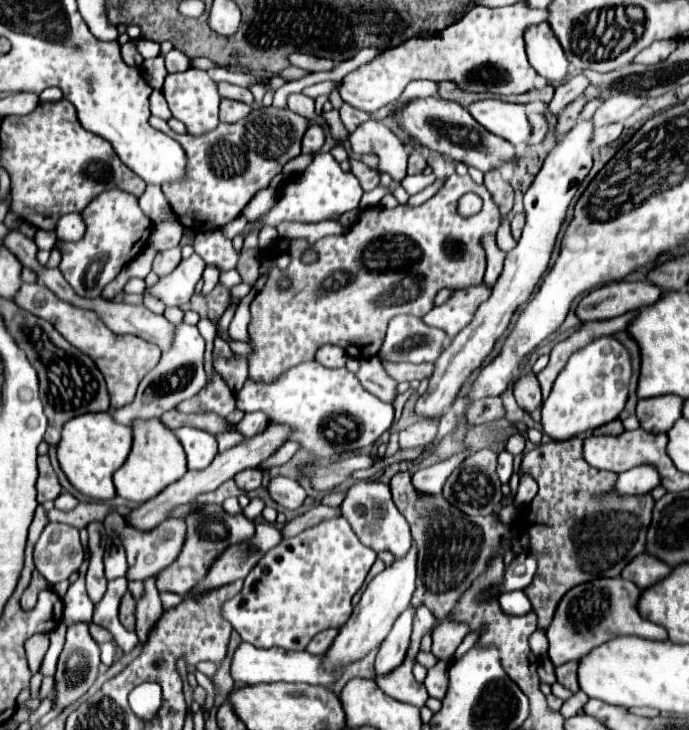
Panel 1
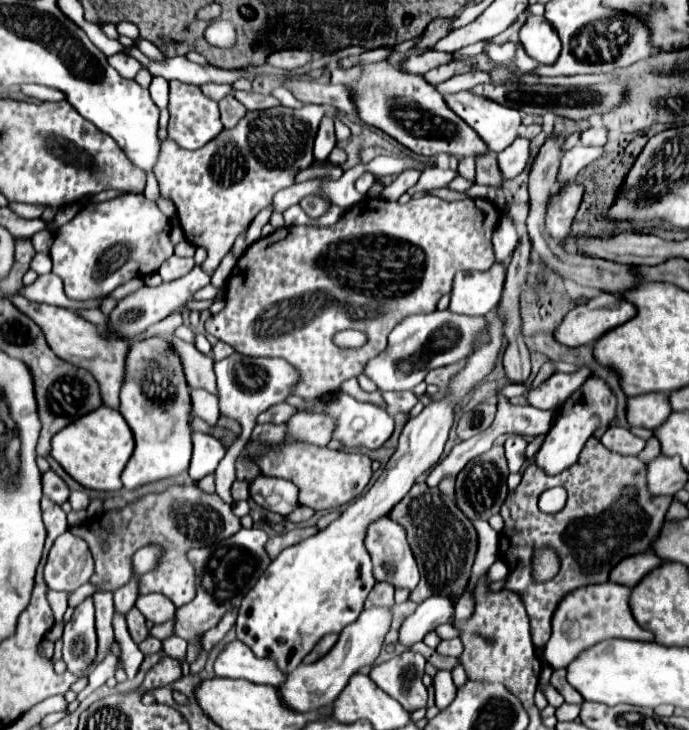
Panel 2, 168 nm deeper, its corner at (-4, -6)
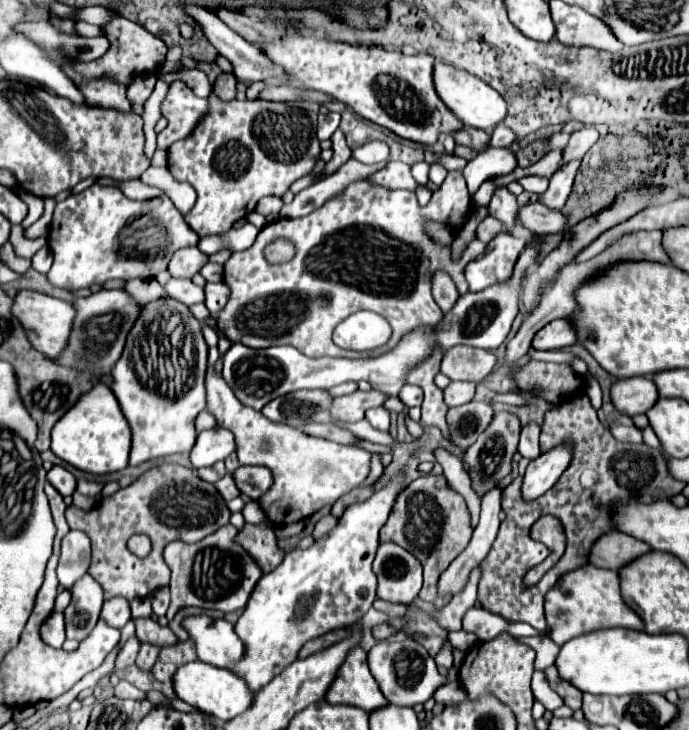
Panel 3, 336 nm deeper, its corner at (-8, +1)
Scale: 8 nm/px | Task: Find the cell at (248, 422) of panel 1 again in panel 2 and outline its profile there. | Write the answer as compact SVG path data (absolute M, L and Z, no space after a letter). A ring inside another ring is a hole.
M275 404L257 416L257 424L285 424L285 420L289 420L289 416L293 416L295 412L297 408L289 404Z

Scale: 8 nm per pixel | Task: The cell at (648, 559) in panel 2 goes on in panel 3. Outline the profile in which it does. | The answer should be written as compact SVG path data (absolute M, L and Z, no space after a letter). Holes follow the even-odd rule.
M607 531L603 537L597 539L597 543L593 543L587 559L595 567L619 571L625 563L633 561L635 557L647 551L651 551L647 543L619 531Z

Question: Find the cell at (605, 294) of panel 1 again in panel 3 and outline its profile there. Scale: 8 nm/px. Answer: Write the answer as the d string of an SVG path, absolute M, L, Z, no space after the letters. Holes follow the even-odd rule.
M557 319L551 321L549 325L545 325L541 331L535 333L531 347L537 351L549 351L549 349L561 349L567 345L573 345L577 341L573 327L569 325L569 319Z

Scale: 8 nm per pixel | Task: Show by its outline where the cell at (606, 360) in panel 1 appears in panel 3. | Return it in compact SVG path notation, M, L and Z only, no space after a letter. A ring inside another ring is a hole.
M559 445L557 449L533 459L523 475L523 501L535 501L547 493L565 471L565 465L569 465L569 445Z

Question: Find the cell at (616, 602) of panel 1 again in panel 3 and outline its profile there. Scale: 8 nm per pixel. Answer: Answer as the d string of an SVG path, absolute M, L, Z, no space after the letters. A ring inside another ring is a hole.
M583 565L581 569L565 573L553 589L545 595L545 617L547 617L547 637L557 645L567 643L573 637L585 635L597 629L625 627L625 629L643 629L643 621L629 609L619 593L619 575L617 571L597 569L593 565Z

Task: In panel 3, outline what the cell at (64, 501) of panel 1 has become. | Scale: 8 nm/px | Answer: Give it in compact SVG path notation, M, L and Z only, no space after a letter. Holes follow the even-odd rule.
M79 479L77 481L77 491L83 493L83 495L97 495L97 493L101 493L101 489L103 489L101 483L87 481L87 479Z

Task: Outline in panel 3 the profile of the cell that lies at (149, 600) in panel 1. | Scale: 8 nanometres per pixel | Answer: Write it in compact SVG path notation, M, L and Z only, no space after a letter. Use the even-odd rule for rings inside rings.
M141 645L141 651L137 655L135 665L141 671L151 671L153 665L155 665L155 661L157 661L157 655L159 655L159 649L153 649L153 645Z

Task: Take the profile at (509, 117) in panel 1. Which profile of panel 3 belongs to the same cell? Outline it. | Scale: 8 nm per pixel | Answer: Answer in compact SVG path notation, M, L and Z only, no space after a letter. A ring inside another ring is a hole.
M435 63L435 67L433 67L433 85L435 85L435 91L437 91L439 99L467 127L493 129L507 115L507 103L503 101L503 97L495 89L491 89L485 81L481 81L479 77L475 77L475 75L463 71L463 69L457 69L457 67L447 65L447 63Z

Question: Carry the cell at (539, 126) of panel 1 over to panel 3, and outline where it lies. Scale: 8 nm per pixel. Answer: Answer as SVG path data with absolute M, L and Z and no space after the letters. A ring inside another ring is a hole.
M491 147L481 151L475 159L469 161L469 165L463 169L463 175L467 179L467 188L471 197L477 193L479 185L491 177L501 177L511 173L517 167L517 159L511 149L507 147Z

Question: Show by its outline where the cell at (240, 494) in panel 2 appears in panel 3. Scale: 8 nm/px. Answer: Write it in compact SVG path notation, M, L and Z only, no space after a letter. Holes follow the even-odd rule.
M227 473L223 479L219 479L217 483L215 483L215 487L217 487L217 491L221 493L221 497L225 499L225 501L231 501L231 499L235 499L235 497L239 497L239 489L237 489L237 485L235 485L235 481L233 481L233 477Z

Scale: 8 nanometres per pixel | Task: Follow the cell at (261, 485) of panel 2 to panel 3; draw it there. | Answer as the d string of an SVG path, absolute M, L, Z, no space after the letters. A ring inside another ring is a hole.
M237 467L231 475L239 491L251 499L261 497L261 493L271 485L271 473L265 467Z

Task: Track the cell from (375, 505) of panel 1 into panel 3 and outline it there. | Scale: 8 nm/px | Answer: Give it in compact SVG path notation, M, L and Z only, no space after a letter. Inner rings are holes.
M393 543L379 545L373 573L379 581L377 597L389 603L411 605L423 585L419 559Z

